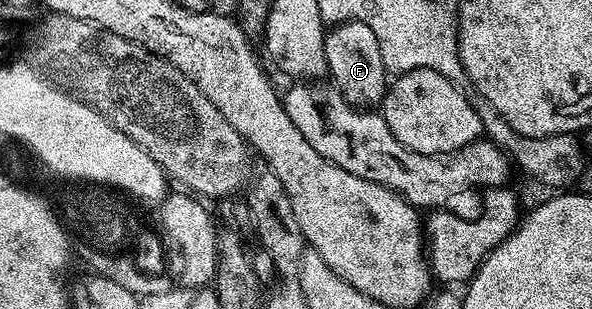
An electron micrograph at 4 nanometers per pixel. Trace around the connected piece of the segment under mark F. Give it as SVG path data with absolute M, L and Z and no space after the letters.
M349 21L338 23L328 29L325 56L328 75L332 83L345 96L347 103L366 110L378 107L382 103L389 85L389 71L381 59L377 36L369 26L362 25L360 21Z

